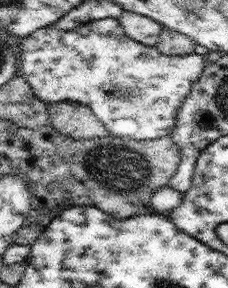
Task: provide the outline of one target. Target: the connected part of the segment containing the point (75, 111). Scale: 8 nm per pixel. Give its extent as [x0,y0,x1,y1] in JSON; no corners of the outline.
[48,101,110,140]

